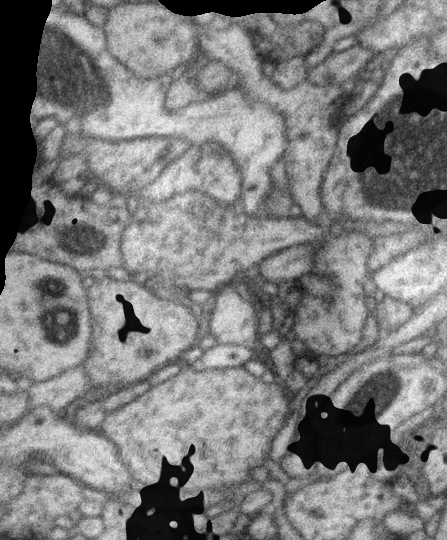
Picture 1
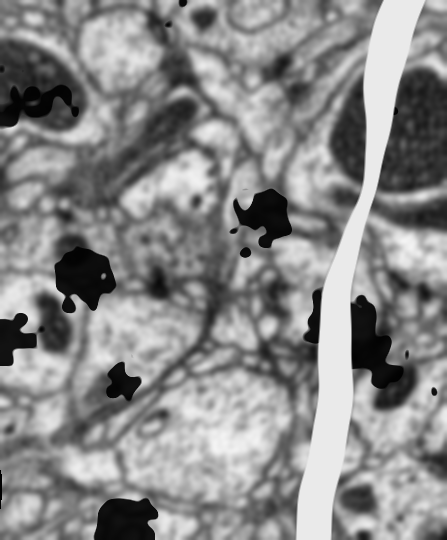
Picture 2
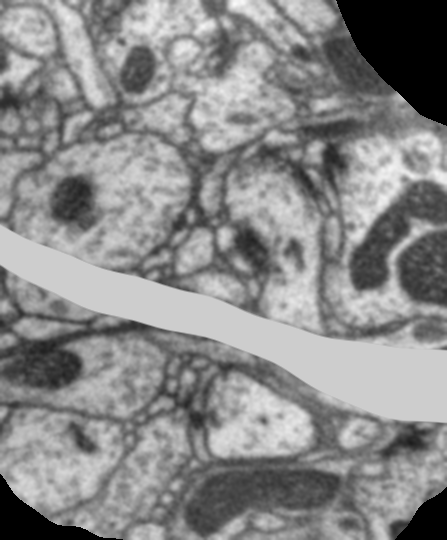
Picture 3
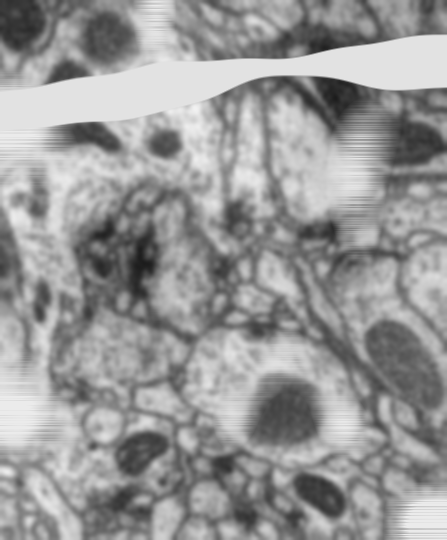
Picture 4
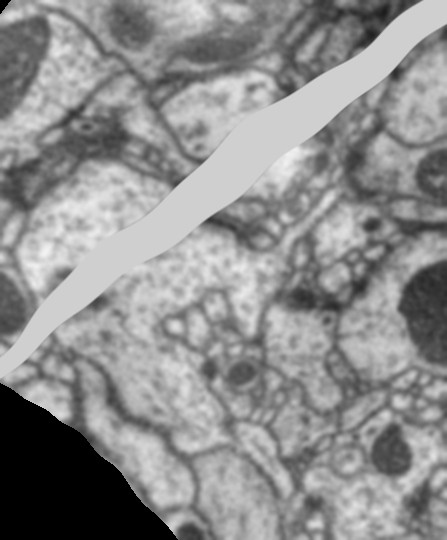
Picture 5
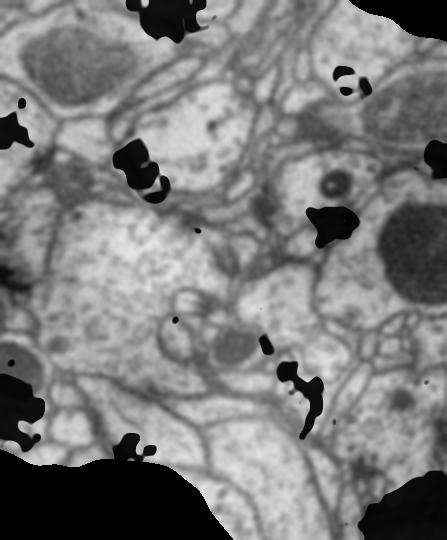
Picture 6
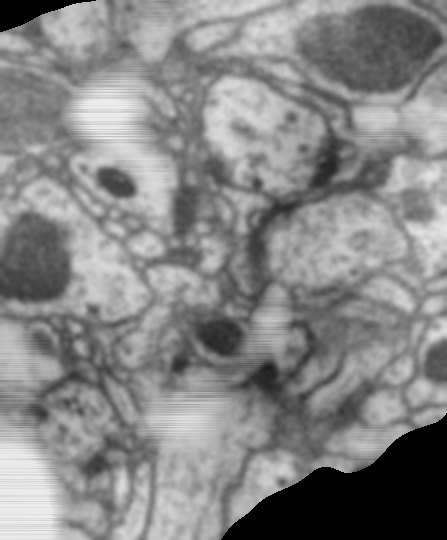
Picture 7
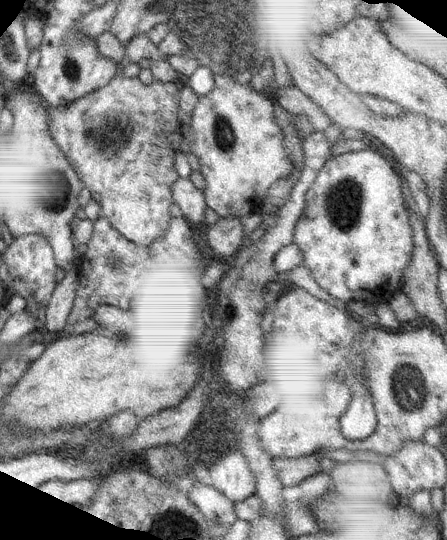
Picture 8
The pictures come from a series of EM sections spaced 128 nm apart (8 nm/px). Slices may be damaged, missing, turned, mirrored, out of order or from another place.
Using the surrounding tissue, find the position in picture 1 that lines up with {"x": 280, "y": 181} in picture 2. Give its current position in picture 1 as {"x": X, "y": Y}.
{"x": 306, "y": 193}

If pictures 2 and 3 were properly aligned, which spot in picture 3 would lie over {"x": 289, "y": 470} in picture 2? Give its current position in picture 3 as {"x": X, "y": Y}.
{"x": 133, "y": 126}

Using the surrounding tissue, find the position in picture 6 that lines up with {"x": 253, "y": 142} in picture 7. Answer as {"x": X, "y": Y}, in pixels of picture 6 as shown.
{"x": 203, "y": 148}

